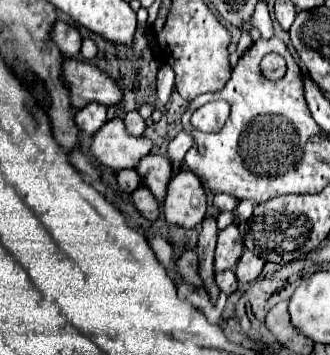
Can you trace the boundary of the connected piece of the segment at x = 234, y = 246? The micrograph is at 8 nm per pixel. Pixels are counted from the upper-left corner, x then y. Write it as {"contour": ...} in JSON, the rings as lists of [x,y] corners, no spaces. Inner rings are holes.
{"contour":[[[230,225],[224,231],[220,231],[218,233],[216,257],[214,257],[216,271],[232,269],[238,263],[240,255],[242,255],[242,247],[244,247],[244,243],[242,243],[242,237],[240,237],[236,225]]]}

